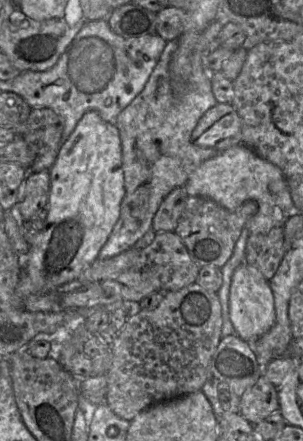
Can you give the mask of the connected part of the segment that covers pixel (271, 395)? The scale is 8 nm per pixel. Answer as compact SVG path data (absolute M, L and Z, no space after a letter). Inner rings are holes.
M262 374L256 383L243 393L239 413L254 425L278 409L278 387Z

